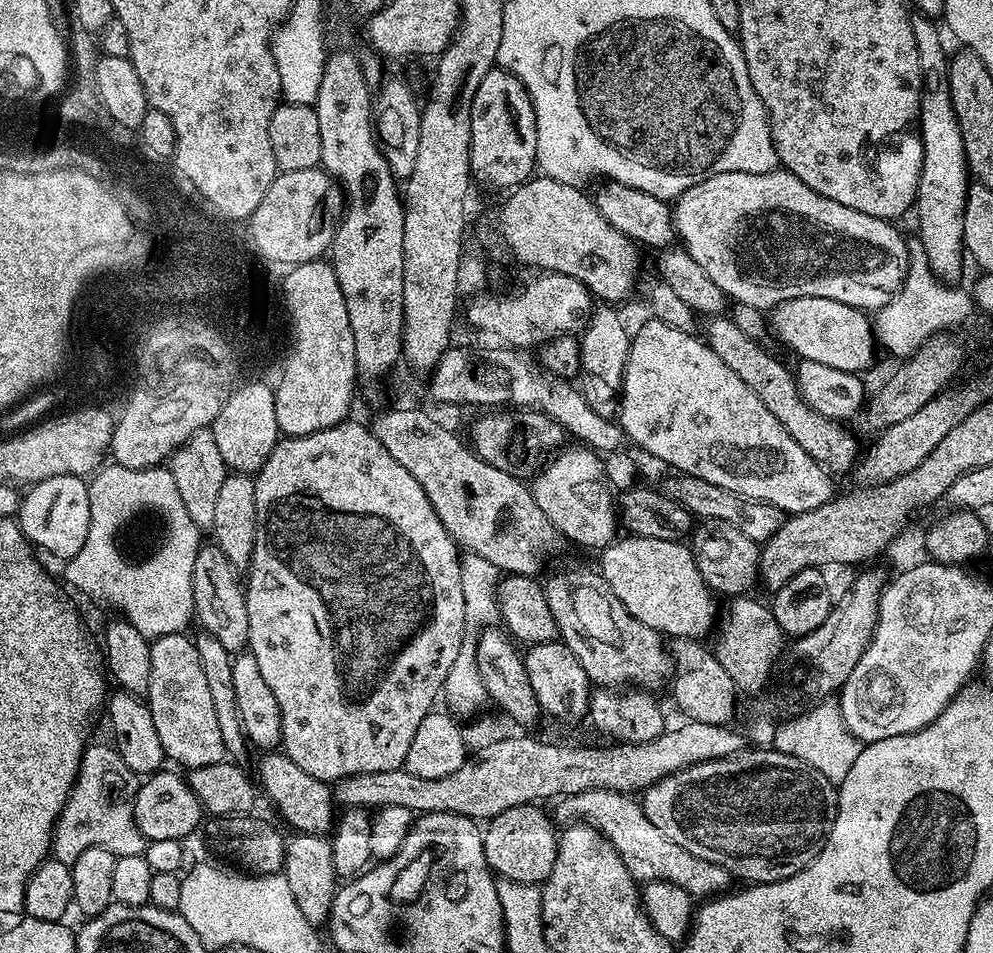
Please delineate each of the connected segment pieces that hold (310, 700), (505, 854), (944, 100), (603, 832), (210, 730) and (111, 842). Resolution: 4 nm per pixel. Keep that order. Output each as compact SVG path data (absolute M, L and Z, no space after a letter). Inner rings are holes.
M349 418L314 434L281 439L259 472L255 473L256 541L246 569L244 590L248 648L252 656L258 658L262 678L266 678L266 686L274 690L274 698L278 698L278 710L282 710L282 751L290 757L294 766L302 766L306 774L325 782L335 782L350 775L403 769L410 742L414 742L414 734L418 734L422 718L433 711L435 704L432 703L436 696L438 700L441 695L446 674L450 674L450 666L454 666L465 647L466 605L462 598L460 577L462 556L456 541L446 526L442 526L438 514L434 514L434 506L430 506L426 490L414 482L414 474L390 458L386 446L378 442L367 423L355 424L354 420ZM396 700L404 700L404 712L396 712L396 716L404 716L404 724L396 724L396 720L392 720L392 704L396 704ZM396 728L404 728L404 740L396 736Z
M535 803L514 806L489 819L483 829L488 867L497 877L513 880L513 885L543 885L556 865L558 835L540 809Z
M923 14L912 16L914 42L918 46L918 66L922 77L918 131L924 157L920 185L916 191L914 212L920 215L918 243L929 256L933 271L946 282L956 282L960 267L966 264L964 247L964 211L970 183L968 160L962 146L962 130L954 114L948 81L949 53L944 53L944 40L933 21Z
M590 789L587 792L563 797L556 808L560 820L585 820L597 828L599 835L611 844L620 856L632 879L637 882L666 880L674 886L682 886L694 898L711 898L729 887L728 872L700 858L694 858L690 850L682 850L678 842L670 842L662 830L644 816L643 807L627 795L610 789Z
M179 632L166 634L151 641L152 649L150 650L150 686L146 693L146 703L150 714L154 718L154 730L158 730L158 739L162 742L162 750L169 761L177 760L184 767L184 770L219 764L225 759L226 749L222 742L222 730L218 730L218 717L214 714L214 698L210 696L209 684L206 682L206 673L202 670L202 662L198 662L198 650L191 639L188 640L186 635Z
M89 743L80 758L80 768L72 783L64 808L52 831L51 855L58 862L71 866L90 846L102 846L115 856L139 856L146 841L134 822L134 798L141 781L137 773L122 762L122 754L111 744Z

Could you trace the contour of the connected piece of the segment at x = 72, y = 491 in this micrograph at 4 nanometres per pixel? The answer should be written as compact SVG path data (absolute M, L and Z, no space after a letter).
M55 476L40 480L31 487L29 500L23 509L23 527L26 535L37 549L45 548L60 562L67 562L79 554L86 542L90 530L90 494L89 485L78 476Z

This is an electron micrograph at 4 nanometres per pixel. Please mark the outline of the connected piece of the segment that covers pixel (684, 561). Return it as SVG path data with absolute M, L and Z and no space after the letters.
M629 534L624 538L613 540L599 553L598 571L618 602L622 602L622 606L626 606L638 622L665 637L704 638L708 631L709 635L713 631L718 608L712 605L714 593L698 574L691 551L674 540L663 541Z

